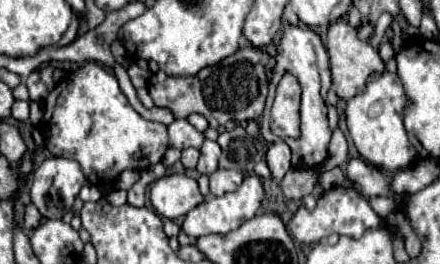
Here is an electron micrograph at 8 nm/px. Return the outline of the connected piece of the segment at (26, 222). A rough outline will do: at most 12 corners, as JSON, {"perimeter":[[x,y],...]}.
{"perimeter":[[33,203],[25,207],[23,227],[31,231],[39,225],[39,211]]}

